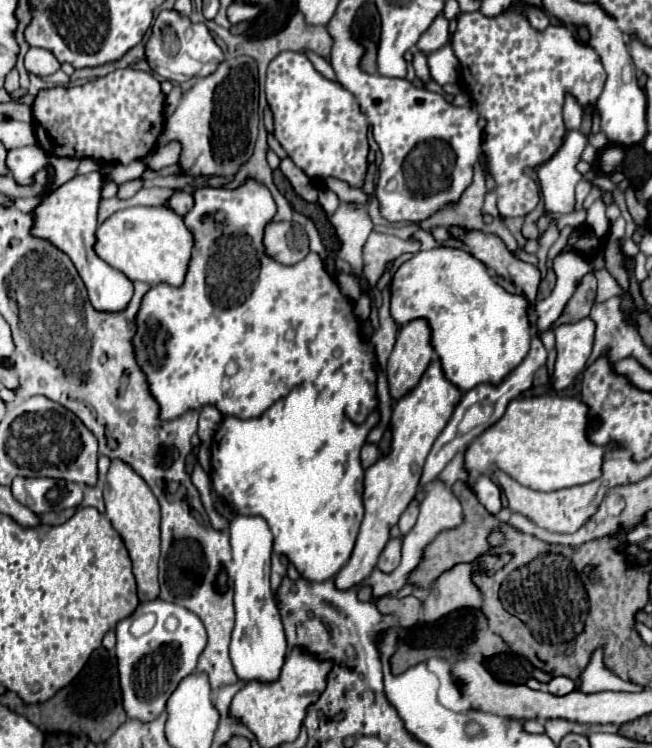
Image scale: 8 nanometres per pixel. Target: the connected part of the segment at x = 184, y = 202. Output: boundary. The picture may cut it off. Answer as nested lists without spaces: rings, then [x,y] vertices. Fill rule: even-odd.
[[[173,191],[173,195],[165,201],[165,207],[175,211],[177,215],[185,215],[193,205],[193,197],[189,193],[183,193],[183,191]]]

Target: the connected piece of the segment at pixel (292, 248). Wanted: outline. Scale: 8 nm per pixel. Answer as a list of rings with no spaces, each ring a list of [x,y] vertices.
[[[269,223],[263,243],[267,253],[283,265],[295,265],[309,253],[309,241],[297,223]]]

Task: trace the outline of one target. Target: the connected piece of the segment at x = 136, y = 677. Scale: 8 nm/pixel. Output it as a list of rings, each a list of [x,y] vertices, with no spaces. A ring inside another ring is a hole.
[[[161,599],[141,603],[139,609],[147,609],[157,615],[155,629],[143,637],[133,637],[129,633],[131,619],[125,619],[117,625],[117,669],[119,685],[123,695],[123,709],[129,719],[141,723],[155,721],[167,707],[171,693],[177,685],[197,669],[199,655],[207,645],[207,631],[201,619],[195,613],[189,613],[181,605],[173,605]],[[171,623],[171,625],[169,625]],[[175,623],[175,625],[173,625]]]

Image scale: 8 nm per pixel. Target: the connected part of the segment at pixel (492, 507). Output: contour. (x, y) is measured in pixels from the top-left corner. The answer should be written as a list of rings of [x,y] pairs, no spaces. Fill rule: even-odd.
[[[483,475],[477,479],[477,483],[473,485],[473,493],[477,495],[477,499],[483,503],[483,507],[489,513],[497,513],[501,509],[501,491],[499,487],[491,481],[489,475]]]

